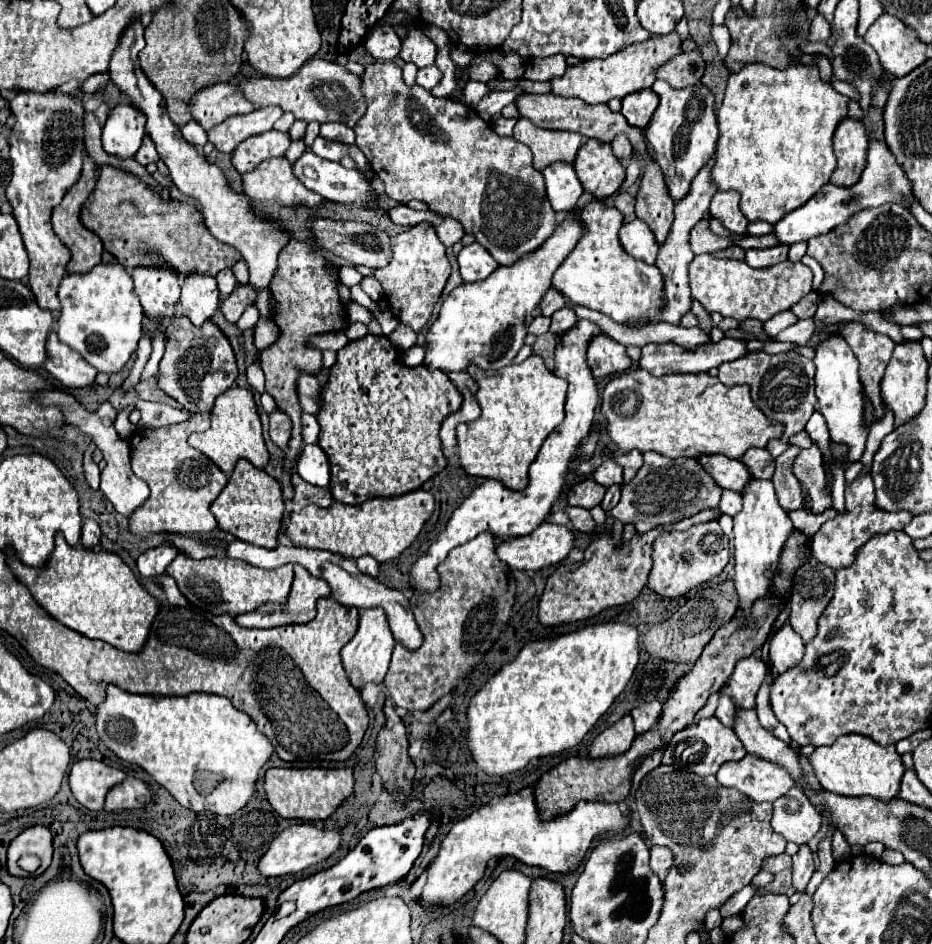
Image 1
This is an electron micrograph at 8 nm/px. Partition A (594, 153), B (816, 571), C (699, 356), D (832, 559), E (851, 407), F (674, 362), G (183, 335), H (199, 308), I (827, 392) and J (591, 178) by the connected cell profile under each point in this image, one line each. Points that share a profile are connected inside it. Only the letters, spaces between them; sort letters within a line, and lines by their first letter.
A J
B
C F
D
E I
G
H

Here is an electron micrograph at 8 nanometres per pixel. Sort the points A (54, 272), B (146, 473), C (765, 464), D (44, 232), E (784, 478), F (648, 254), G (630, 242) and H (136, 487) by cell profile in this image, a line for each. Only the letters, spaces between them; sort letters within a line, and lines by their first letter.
A D
B
C
E
F G
H

